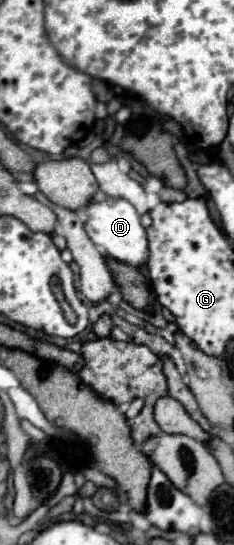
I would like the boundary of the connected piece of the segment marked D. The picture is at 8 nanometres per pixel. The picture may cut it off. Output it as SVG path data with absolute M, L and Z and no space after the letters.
M97 196L89 206L87 214L91 216L89 222L85 222L85 230L89 238L113 260L129 264L133 268L141 268L149 258L147 248L147 232L141 224L141 216L127 200L115 200L109 196Z

